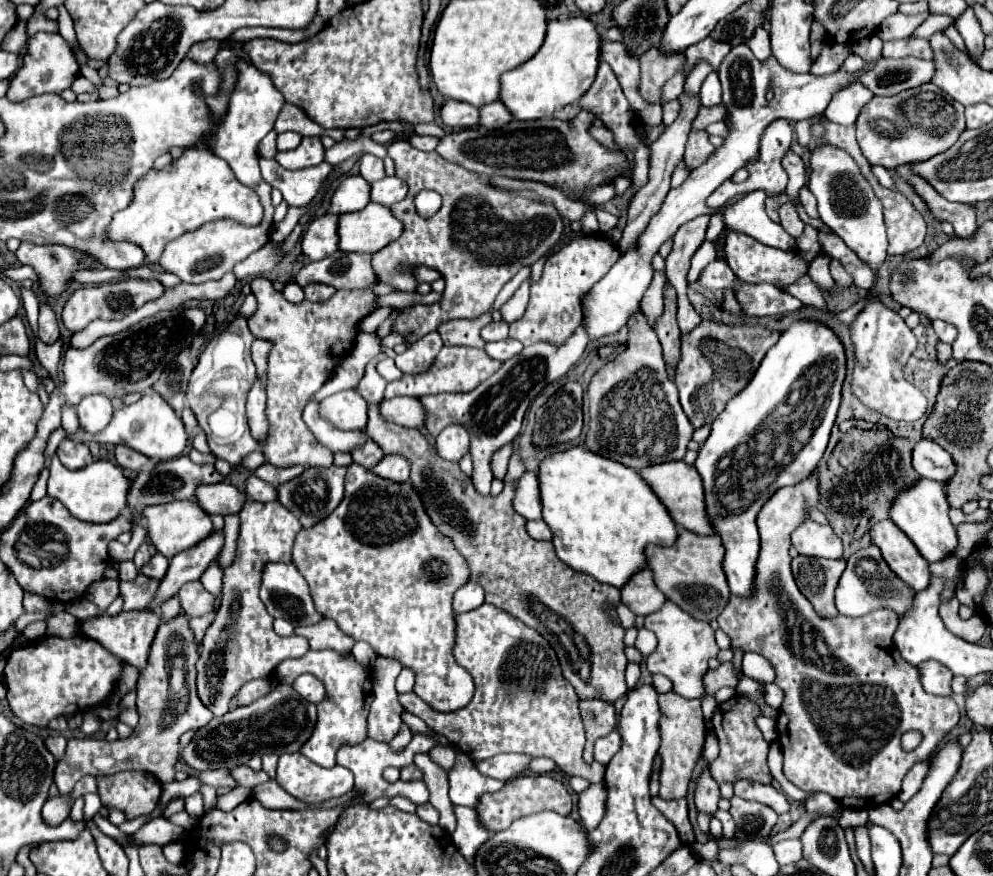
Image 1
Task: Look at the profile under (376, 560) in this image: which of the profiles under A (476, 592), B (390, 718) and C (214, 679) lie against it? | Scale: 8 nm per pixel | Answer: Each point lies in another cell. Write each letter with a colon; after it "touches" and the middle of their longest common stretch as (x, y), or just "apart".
A: touches (453, 594)
B: touches (392, 657)
C: touches (293, 545)

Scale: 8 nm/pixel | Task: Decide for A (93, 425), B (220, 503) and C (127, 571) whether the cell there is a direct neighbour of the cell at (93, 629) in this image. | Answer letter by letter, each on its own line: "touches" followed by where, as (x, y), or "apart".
A: apart
B: apart
C: apart

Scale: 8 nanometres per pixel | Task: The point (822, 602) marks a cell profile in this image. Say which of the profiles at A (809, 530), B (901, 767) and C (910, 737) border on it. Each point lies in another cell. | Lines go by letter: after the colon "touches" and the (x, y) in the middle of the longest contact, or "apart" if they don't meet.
A: touches (819, 557)
B: touches (806, 597)
C: apart

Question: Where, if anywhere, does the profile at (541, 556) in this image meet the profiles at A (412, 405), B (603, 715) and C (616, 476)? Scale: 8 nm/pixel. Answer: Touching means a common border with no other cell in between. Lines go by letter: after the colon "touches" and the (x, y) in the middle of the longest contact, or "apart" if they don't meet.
A: touches (395, 422)
B: touches (598, 698)
C: touches (580, 571)

